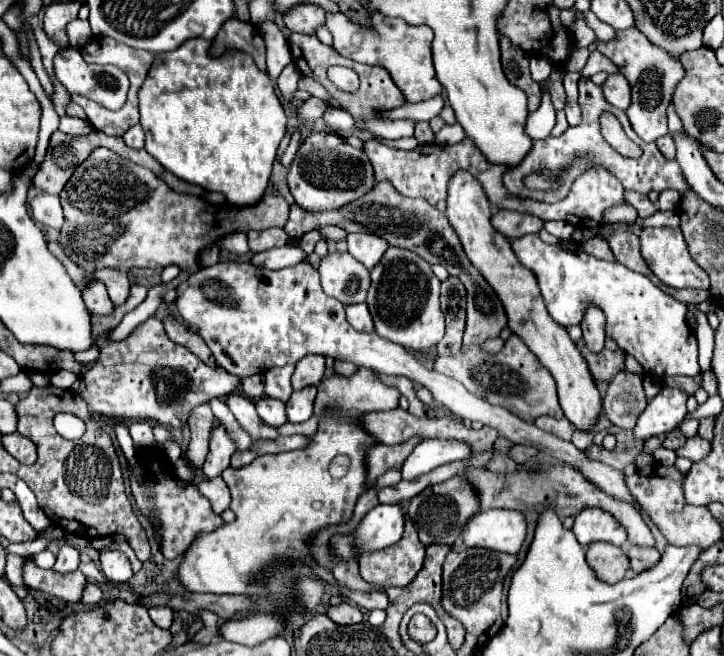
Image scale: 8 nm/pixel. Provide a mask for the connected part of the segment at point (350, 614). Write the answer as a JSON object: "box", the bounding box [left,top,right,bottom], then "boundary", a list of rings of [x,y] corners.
{"box":[328,602,362,624],"boundary":[[[342,602],[338,606],[328,608],[328,618],[334,620],[336,624],[358,624],[362,622],[362,612],[358,606]]]}

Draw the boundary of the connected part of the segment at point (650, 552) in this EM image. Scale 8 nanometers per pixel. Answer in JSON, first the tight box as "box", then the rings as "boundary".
{"box":[628,546,660,574],"boundary":[[[630,546],[628,548],[628,558],[630,558],[630,572],[632,574],[642,574],[642,572],[646,572],[652,566],[658,564],[660,552],[656,548],[636,548],[636,546]]]}

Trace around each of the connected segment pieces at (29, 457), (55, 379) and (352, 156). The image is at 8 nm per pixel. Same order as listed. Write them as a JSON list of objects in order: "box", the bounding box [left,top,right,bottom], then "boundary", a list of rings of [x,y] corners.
[{"box":[2,432,36,464],"boundary":[[[14,432],[14,434],[8,434],[8,436],[2,436],[2,442],[4,442],[4,448],[16,460],[20,460],[22,464],[34,464],[34,460],[36,460],[36,446],[34,446],[32,440],[28,440],[22,434]]]},{"box":[50,370,78,390],"boundary":[[[58,370],[51,374],[50,383],[55,387],[68,390],[77,379],[78,376],[70,371]]]},{"box":[288,132,376,212],"boundary":[[[312,132],[298,148],[294,160],[292,160],[292,168],[288,172],[288,186],[290,192],[296,200],[296,204],[300,208],[306,208],[308,212],[326,212],[326,210],[334,210],[334,208],[342,208],[342,204],[350,204],[358,198],[362,198],[366,192],[370,192],[374,188],[376,180],[374,180],[374,168],[368,160],[368,156],[362,150],[352,148],[342,136],[332,134],[332,132]]]}]

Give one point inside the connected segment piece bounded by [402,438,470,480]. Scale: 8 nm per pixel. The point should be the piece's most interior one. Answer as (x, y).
(430, 454)

